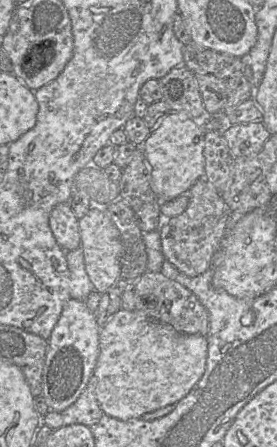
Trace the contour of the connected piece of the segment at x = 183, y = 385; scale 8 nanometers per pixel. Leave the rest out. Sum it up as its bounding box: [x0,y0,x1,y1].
[93,308,206,420]

